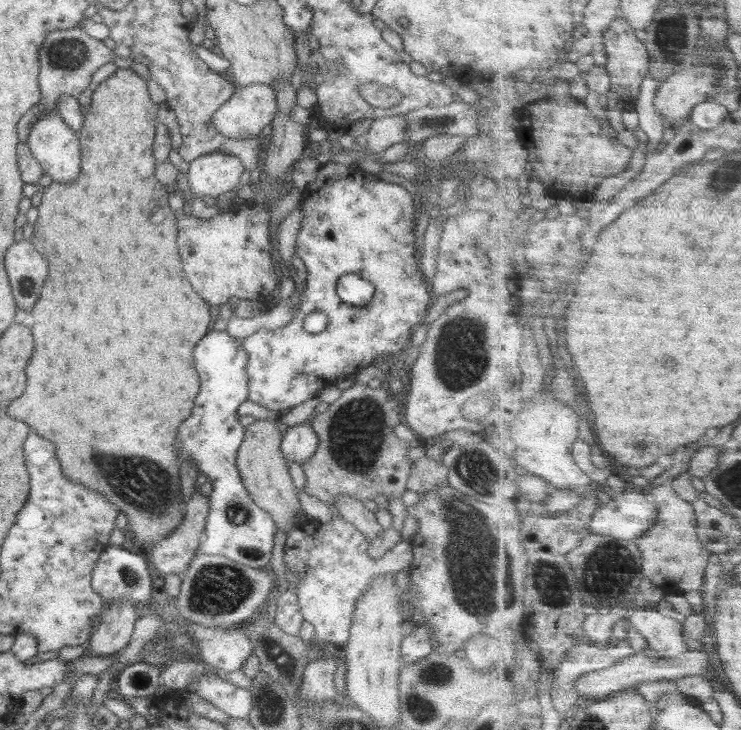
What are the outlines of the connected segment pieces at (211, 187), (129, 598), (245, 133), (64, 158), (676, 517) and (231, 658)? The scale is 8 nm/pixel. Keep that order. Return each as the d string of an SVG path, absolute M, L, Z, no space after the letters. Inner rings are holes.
M220 151L203 154L189 162L189 165L186 173L188 183L192 192L201 198L202 196L211 196L217 199L220 194L237 187L245 170L239 158Z
M108 545L99 556L91 576L92 589L106 603L114 600L132 602L144 609L151 601L159 579L150 568L142 550L129 551L122 546Z
M254 83L245 87L235 84L234 94L220 106L218 113L212 116L216 132L227 138L253 139L260 137L262 130L271 124L277 114L277 101L274 88L269 84Z
M57 112L40 116L30 131L27 144L43 172L58 184L72 184L72 180L78 178L78 172L81 170L81 149L77 133L62 121Z
M662 483L659 487L650 485L645 491L659 507L657 523L650 527L642 537L634 540L644 557L645 578L652 579L666 592L702 591L704 582L707 582L706 568L710 566L711 552L699 539L695 506L680 496L671 483Z
M189 624L187 633L198 649L198 658L207 666L225 672L242 670L247 659L254 654L254 647L246 633L239 627L229 629L206 628Z

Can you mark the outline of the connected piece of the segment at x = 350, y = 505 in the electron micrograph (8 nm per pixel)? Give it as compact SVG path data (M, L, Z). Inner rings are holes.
M348 494L337 496L333 511L346 522L353 524L370 543L379 537L380 531L383 531L383 528L376 521L375 514L365 507L363 502L348 496Z

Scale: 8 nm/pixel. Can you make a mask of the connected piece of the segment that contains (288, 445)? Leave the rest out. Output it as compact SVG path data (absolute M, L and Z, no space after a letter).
M302 423L288 428L281 440L282 456L288 461L302 464L318 448L319 438L309 423Z

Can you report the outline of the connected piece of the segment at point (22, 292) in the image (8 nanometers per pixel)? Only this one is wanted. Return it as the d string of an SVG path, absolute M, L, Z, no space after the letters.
M18 236L6 252L3 263L16 304L30 310L36 304L46 280L46 260L42 260L31 242Z

